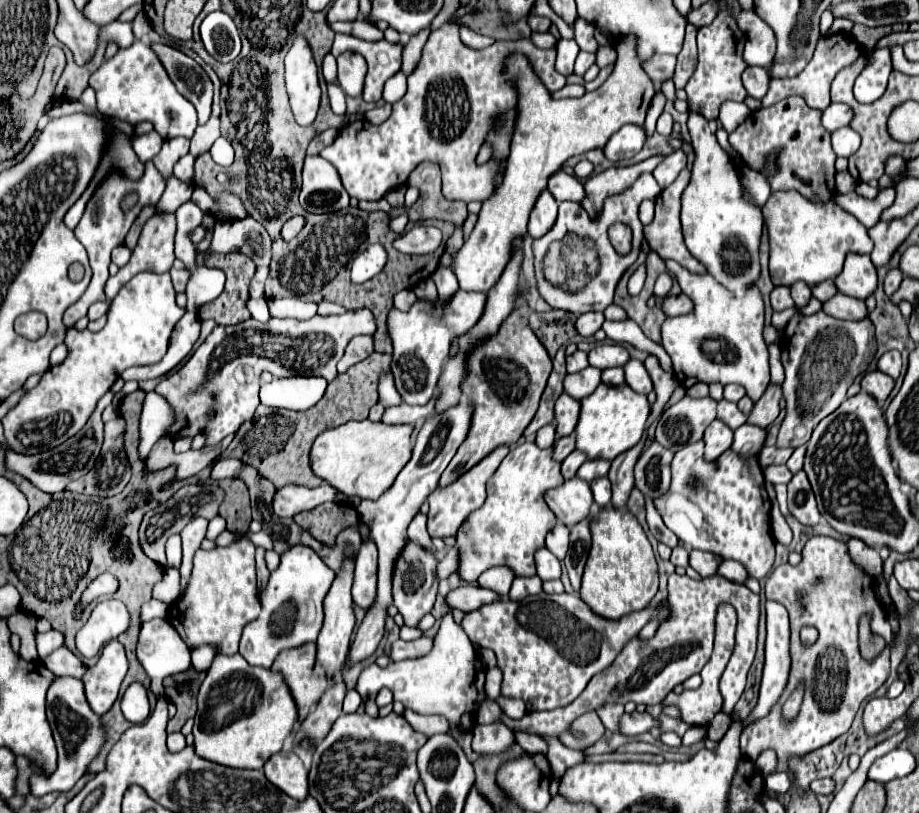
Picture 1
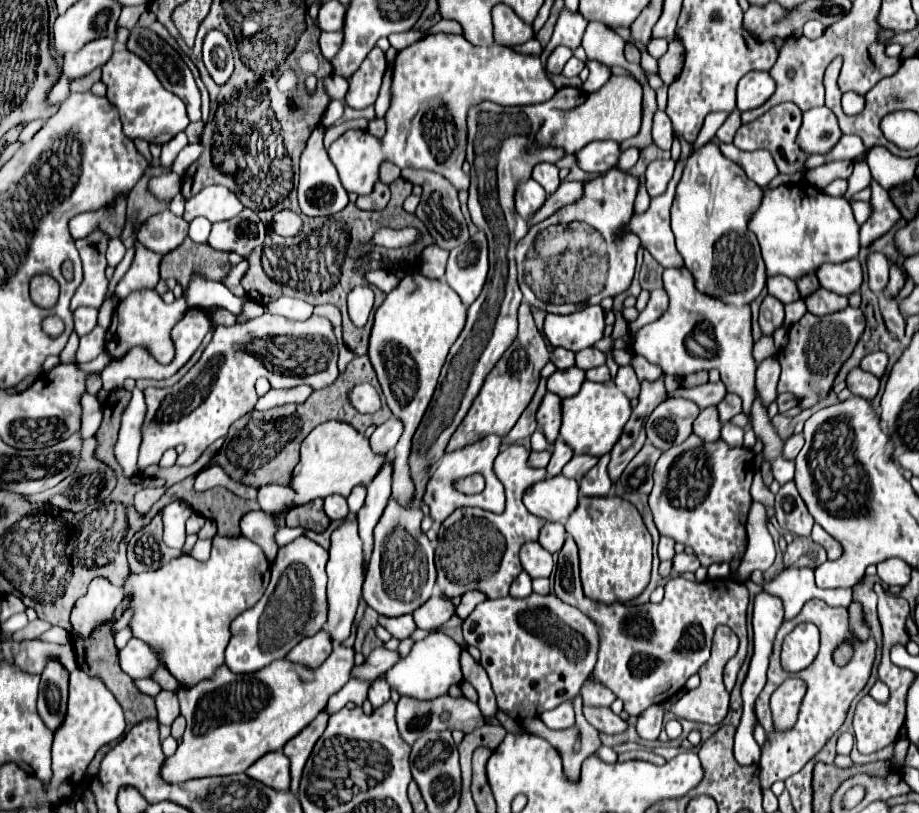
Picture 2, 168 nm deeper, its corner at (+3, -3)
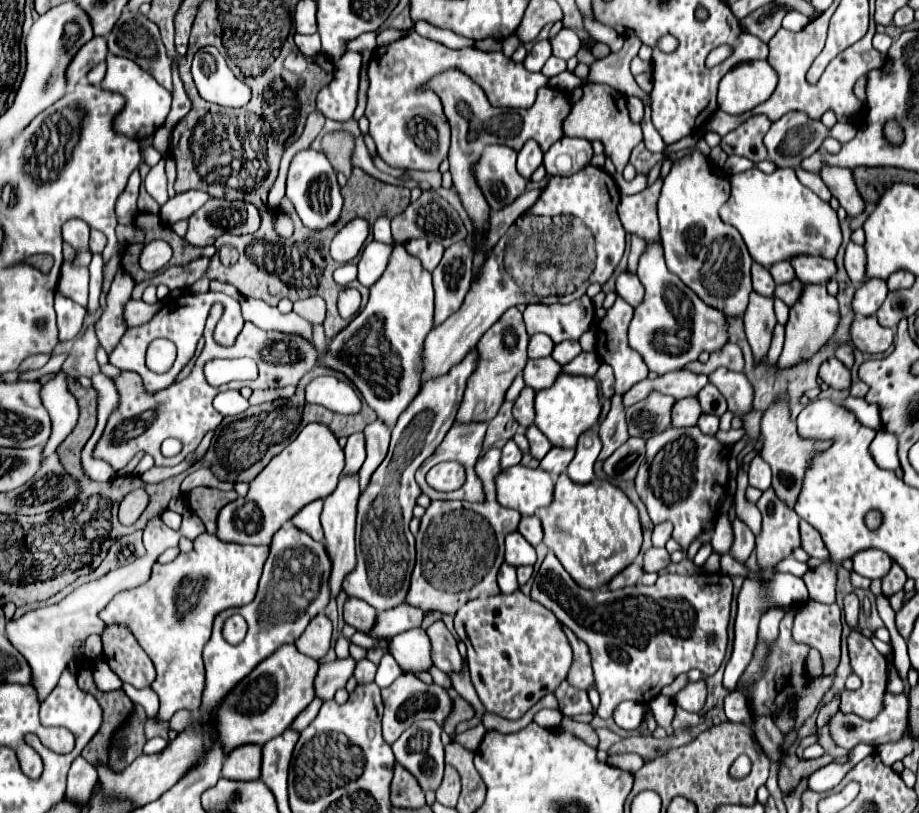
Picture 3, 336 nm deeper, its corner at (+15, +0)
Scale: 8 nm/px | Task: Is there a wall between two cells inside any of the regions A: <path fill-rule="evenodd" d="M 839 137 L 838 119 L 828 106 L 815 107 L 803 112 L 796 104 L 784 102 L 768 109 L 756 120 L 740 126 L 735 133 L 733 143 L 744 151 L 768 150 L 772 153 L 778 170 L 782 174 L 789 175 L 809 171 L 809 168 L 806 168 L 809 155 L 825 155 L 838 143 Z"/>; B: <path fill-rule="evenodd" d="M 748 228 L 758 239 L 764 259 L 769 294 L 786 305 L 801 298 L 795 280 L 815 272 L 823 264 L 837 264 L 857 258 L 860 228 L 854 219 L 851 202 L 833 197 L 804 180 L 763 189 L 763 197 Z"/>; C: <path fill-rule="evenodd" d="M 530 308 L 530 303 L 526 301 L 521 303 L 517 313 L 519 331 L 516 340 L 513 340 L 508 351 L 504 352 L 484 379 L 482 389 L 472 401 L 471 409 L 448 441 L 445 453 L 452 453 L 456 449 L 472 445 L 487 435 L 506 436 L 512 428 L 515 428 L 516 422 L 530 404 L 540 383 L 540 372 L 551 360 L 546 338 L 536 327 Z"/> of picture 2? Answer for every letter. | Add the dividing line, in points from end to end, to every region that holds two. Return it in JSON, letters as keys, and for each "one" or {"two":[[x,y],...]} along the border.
{"A":{"two":[[803,112],[796,142],[808,155]]},"B":{"two":[[767,277],[781,274],[794,281]]},"C":"one"}

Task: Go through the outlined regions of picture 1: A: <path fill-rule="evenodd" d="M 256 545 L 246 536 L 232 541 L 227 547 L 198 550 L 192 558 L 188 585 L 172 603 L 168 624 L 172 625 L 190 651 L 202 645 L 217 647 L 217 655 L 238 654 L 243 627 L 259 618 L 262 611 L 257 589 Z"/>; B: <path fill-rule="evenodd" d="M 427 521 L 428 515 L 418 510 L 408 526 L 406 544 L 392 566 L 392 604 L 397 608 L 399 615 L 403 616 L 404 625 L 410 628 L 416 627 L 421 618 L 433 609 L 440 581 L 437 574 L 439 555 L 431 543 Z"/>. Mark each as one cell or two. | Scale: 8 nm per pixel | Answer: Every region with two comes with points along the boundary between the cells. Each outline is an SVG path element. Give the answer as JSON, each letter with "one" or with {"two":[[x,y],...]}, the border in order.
{"A":"one","B":{"two":[[408,538],[410,537],[427,549],[433,550]]}}

